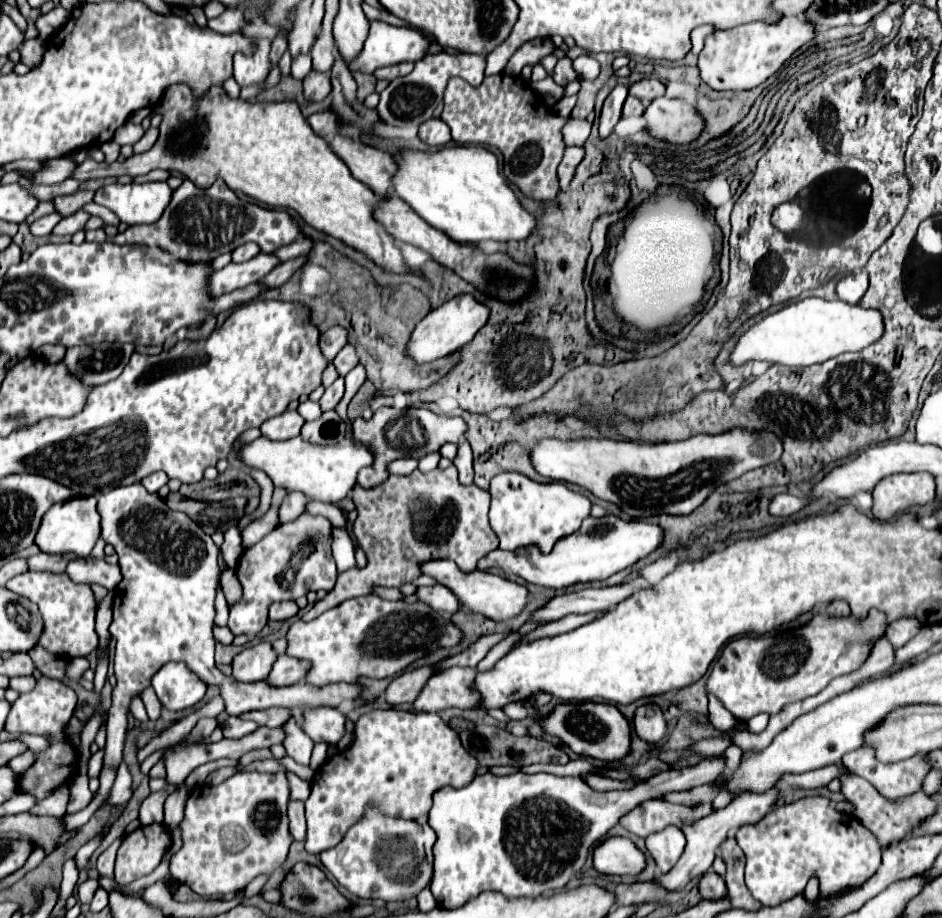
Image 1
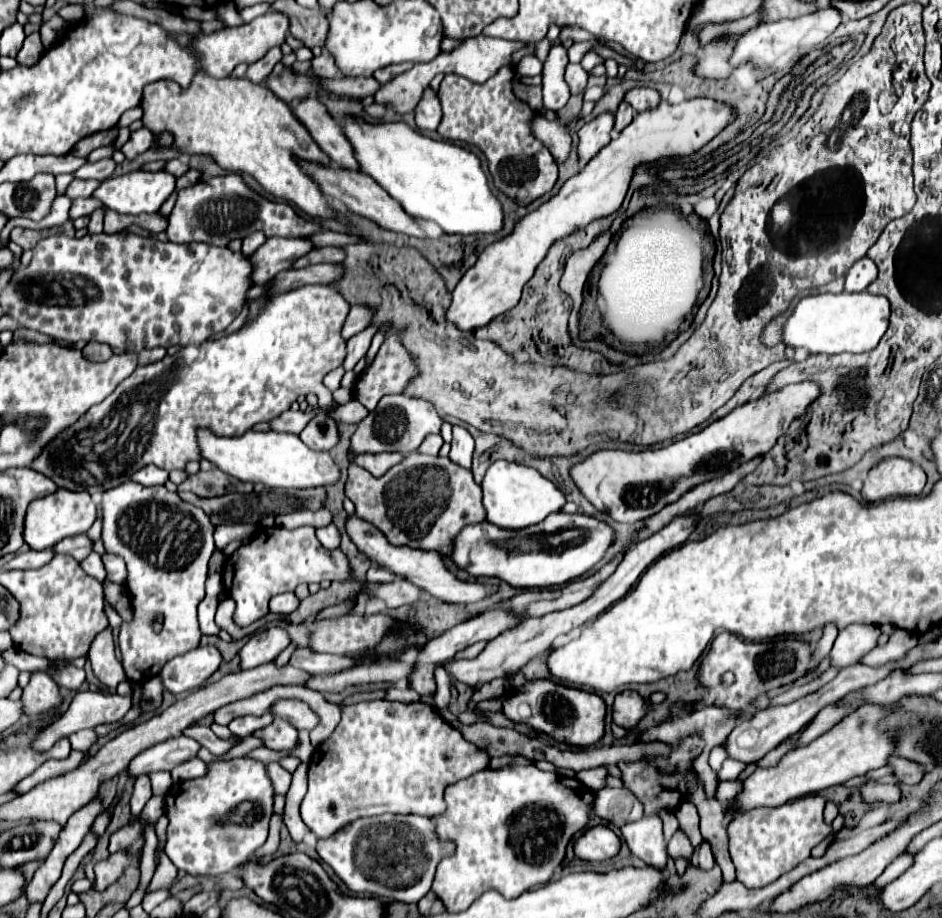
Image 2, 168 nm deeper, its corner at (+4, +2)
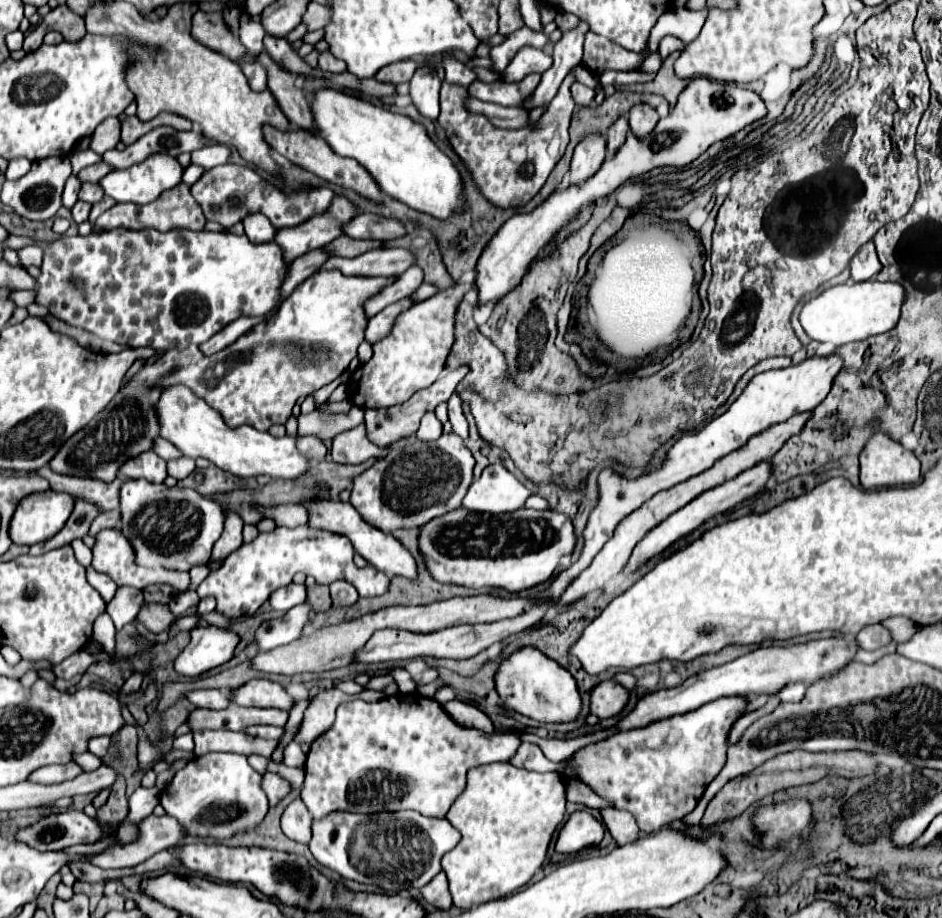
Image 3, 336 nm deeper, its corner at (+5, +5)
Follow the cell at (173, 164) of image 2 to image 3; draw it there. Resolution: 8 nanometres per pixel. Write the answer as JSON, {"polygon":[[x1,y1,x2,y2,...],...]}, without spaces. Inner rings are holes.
{"polygon":[[217,143,205,145,205,147,191,153,191,163,201,165,205,169,213,169,217,165,223,165,223,163,227,163,227,159,229,159,229,149,225,145,217,145]]}

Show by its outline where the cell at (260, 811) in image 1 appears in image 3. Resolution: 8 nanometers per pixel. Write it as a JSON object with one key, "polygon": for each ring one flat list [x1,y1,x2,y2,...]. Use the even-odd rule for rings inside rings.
{"polygon":[[205,753,201,757,193,757,183,769,179,769,173,777,173,781,161,791,161,805,167,815,175,817,187,837,203,839,211,837,215,841,225,841,231,839,237,833,249,833,255,831,257,825,265,819,269,803,267,795,261,787,261,775,249,765,247,755,237,755,237,753]]}

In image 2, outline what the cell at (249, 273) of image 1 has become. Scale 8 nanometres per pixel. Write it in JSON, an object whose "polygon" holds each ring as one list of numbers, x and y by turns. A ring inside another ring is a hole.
{"polygon":[[268,238,264,242,262,248,256,250,256,254,252,254,252,262,254,262,254,274,252,280,254,284,266,284,270,282,276,274,290,270,294,260,298,260,300,256,308,254,314,248,310,238]]}

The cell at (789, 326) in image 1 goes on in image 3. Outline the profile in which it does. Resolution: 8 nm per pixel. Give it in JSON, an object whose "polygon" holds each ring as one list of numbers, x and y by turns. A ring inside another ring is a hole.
{"polygon":[[875,279,863,283,843,283,825,289,811,297,799,315,805,333,813,341,829,341,835,347,853,341,865,341,869,337,887,333,899,321,899,309,903,303,903,287,897,283,877,283]]}

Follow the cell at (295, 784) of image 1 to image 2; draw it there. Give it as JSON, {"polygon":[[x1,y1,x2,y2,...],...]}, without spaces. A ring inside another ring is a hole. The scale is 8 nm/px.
{"polygon":[[270,762,266,766,268,770,268,776,270,776,270,782,272,782,272,788,276,794,286,794,288,788,290,788,290,782,292,782,292,774,286,772,278,762]]}

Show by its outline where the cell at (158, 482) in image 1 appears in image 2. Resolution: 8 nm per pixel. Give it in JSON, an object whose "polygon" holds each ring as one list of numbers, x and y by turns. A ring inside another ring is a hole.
{"polygon":[[148,464,142,470,138,470,132,476,132,480,138,482,138,484,144,484,144,486,156,486,156,484,164,484,168,480,168,472,154,466,154,464]]}

